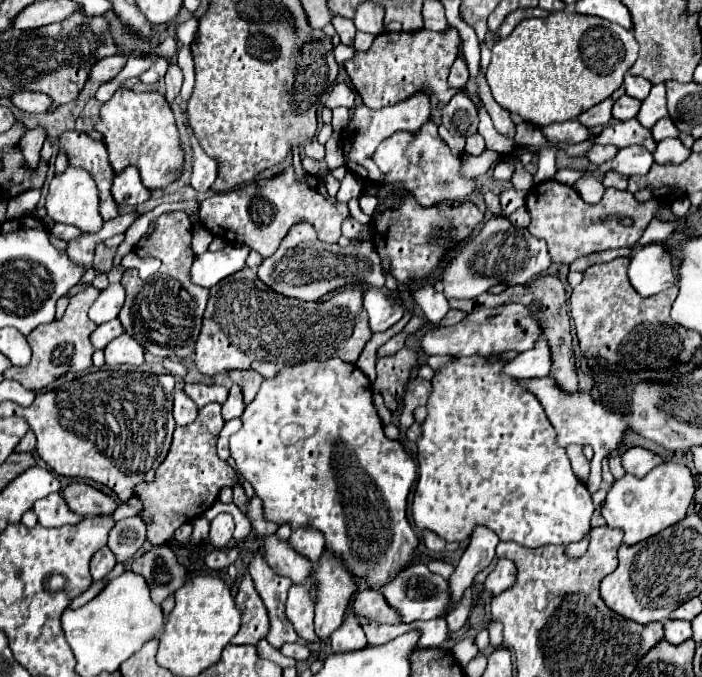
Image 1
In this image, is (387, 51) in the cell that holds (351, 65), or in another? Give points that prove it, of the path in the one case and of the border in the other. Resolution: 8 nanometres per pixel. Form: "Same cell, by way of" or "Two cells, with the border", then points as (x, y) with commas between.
Same cell, by way of (350, 68), (362, 74)

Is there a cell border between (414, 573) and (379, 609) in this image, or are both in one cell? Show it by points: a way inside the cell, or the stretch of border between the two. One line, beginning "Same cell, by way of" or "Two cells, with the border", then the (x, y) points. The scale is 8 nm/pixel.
Two cells, with the border (381, 590), (382, 595), (386, 600), (386, 603), (388, 603), (390, 607), (395, 608), (395, 610), (399, 612), (401, 622)

